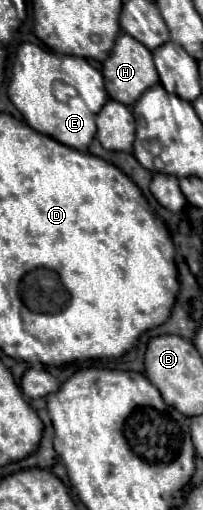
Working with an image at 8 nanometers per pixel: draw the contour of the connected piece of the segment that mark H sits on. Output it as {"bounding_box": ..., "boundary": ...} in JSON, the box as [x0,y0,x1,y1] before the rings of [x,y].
{"bounding_box":[103,34,159,106],"boundary":[[[121,34],[117,38],[111,56],[103,62],[103,78],[105,78],[105,88],[107,88],[109,98],[119,100],[125,106],[133,106],[145,90],[149,90],[151,86],[159,82],[159,74],[155,72],[151,52],[129,34]]]}

